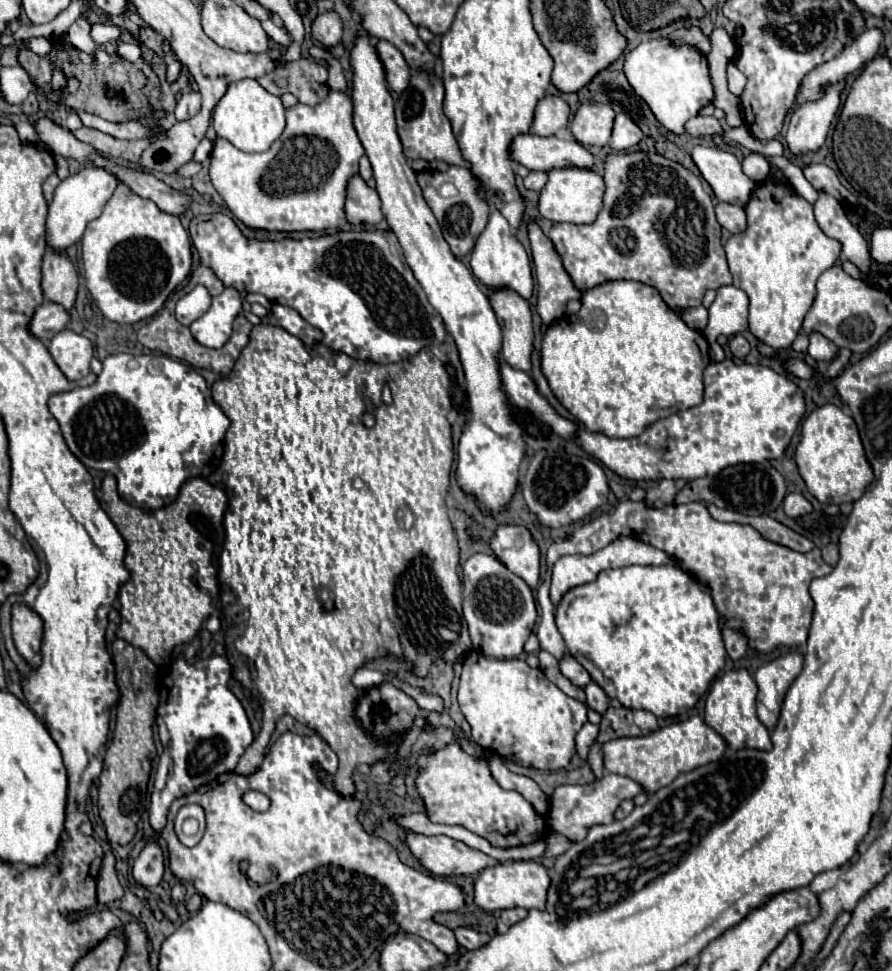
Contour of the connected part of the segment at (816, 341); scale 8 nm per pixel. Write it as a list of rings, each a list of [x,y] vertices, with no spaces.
[[[813,332],[813,334],[809,336],[809,350],[807,350],[807,352],[809,352],[809,356],[811,356],[813,360],[831,362],[831,360],[837,356],[839,348],[837,348],[831,340],[827,340],[825,336]]]

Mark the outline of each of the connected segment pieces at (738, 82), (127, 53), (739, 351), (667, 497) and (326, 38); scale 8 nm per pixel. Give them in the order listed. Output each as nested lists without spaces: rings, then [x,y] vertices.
[[[729,62],[729,72],[727,72],[727,78],[729,78],[729,90],[735,94],[735,96],[741,96],[745,84],[747,84],[747,78],[735,68],[733,62]]]
[[[123,40],[117,42],[117,52],[115,52],[115,56],[125,58],[125,60],[129,60],[129,62],[133,62],[133,64],[139,64],[139,62],[141,62],[139,46],[129,44],[129,42],[123,42]]]
[[[736,334],[735,337],[729,341],[729,348],[733,357],[741,360],[745,359],[751,349],[750,344],[742,334]]]
[[[659,480],[653,488],[647,490],[647,498],[645,502],[649,502],[649,506],[653,508],[661,508],[667,504],[673,504],[673,494],[677,490],[681,490],[687,484],[687,480]]]
[[[325,12],[325,14],[319,14],[313,22],[313,38],[323,44],[325,48],[333,48],[339,44],[341,40],[341,30],[343,30],[343,24],[341,24],[341,18],[335,14],[335,12]]]

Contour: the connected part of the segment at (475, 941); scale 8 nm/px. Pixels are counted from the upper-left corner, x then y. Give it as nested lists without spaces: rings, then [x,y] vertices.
[[[457,928],[455,938],[457,938],[459,946],[465,950],[479,950],[481,946],[485,946],[485,940],[479,936],[479,932],[475,932],[471,928]]]

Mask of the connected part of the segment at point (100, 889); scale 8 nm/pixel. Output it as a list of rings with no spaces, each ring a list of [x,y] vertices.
[[[101,868],[97,876],[97,902],[109,904],[123,896],[123,886],[117,880],[115,868]]]

